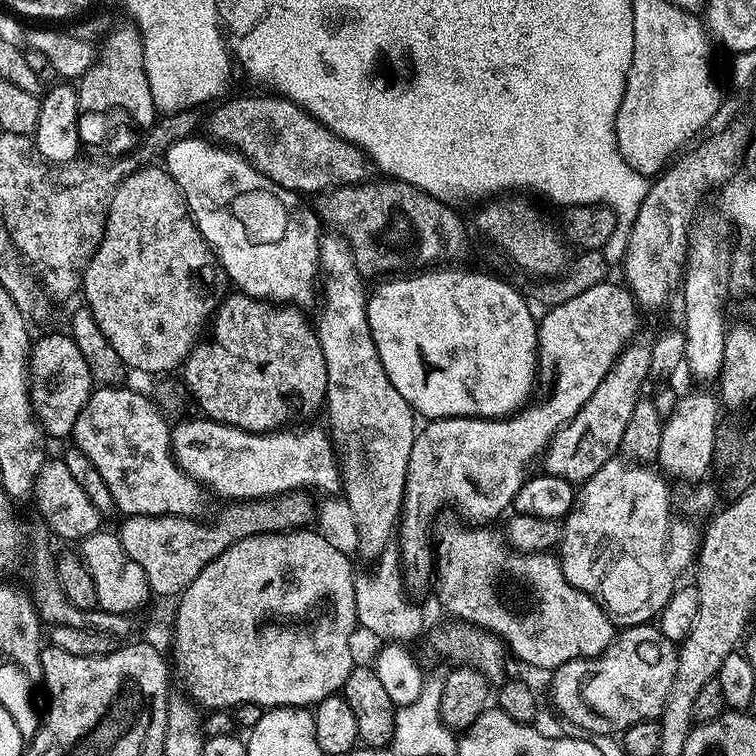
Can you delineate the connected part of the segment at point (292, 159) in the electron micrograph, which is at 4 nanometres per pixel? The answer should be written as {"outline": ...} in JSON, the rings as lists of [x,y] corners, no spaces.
{"outline":[[[279,94],[272,96],[240,96],[237,100],[228,100],[225,104],[217,103],[212,117],[207,117],[211,139],[219,142],[244,156],[270,182],[282,186],[297,194],[304,192],[324,192],[341,188],[354,188],[369,179],[370,157],[360,145],[334,134],[322,122],[318,122],[304,108],[299,108],[293,100],[285,100]]]}

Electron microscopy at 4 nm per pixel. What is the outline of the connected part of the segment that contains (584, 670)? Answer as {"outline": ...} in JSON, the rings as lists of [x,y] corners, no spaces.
{"outline":[[[649,622],[647,624],[639,624],[633,628],[620,628],[619,631],[613,635],[612,641],[608,643],[604,652],[600,652],[597,656],[585,656],[582,660],[571,660],[570,662],[563,664],[561,668],[555,669],[555,671],[551,673],[552,700],[556,703],[557,710],[560,711],[574,727],[581,728],[581,730],[584,731],[581,733],[591,734],[593,737],[612,736],[615,732],[616,735],[623,734],[630,726],[634,726],[643,720],[656,720],[660,713],[663,712],[664,707],[668,705],[668,695],[674,686],[679,658],[680,653],[678,651],[677,641],[666,638],[666,634],[662,634],[655,623]]]}

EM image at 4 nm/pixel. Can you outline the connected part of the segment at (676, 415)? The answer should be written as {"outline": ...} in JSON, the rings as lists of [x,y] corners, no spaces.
{"outline":[[[708,392],[681,395],[672,413],[666,417],[658,460],[671,477],[700,482],[708,476],[708,467],[714,464],[716,425],[722,415],[721,401],[713,393],[712,396]]]}

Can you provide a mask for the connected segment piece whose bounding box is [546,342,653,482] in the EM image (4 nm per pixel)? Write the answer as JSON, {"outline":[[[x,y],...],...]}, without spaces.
{"outline":[[[629,343],[628,347],[622,349],[614,366],[610,366],[606,378],[598,382],[598,390],[590,394],[586,406],[582,406],[575,418],[564,425],[552,439],[546,454],[547,475],[583,482],[598,470],[602,470],[602,466],[606,466],[606,462],[610,462],[621,451],[626,422],[630,422],[634,406],[642,399],[643,392],[640,391],[643,390],[648,376],[653,375],[650,362],[651,347],[647,343],[636,343]]]}

